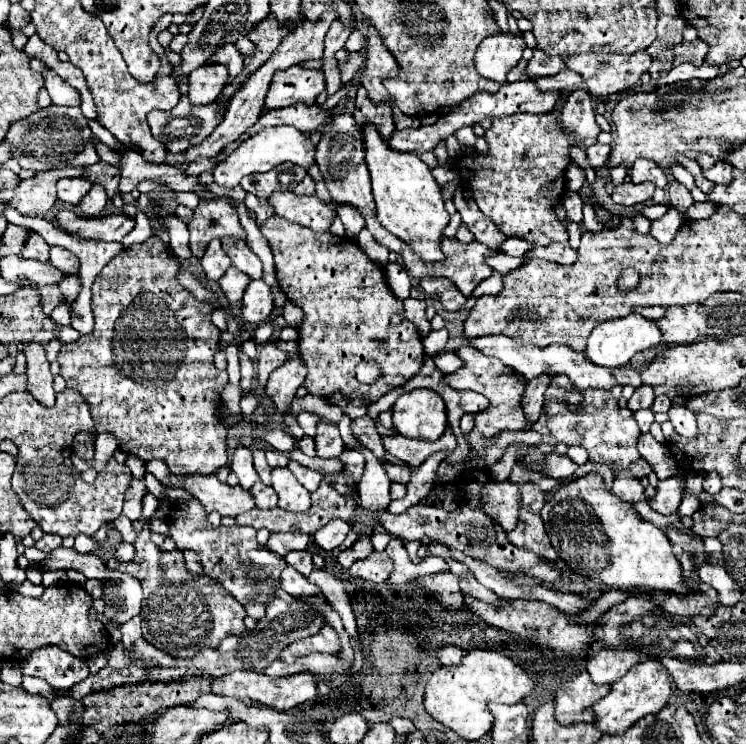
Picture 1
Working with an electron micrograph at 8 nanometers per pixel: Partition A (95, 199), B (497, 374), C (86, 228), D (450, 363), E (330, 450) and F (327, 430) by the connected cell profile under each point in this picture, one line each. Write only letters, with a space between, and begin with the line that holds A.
A
B
C
D
E F

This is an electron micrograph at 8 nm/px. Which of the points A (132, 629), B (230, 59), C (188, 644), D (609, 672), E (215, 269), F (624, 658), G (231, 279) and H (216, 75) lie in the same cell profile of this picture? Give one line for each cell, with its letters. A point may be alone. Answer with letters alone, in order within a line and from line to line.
A
B
C
D F
E
G
H

